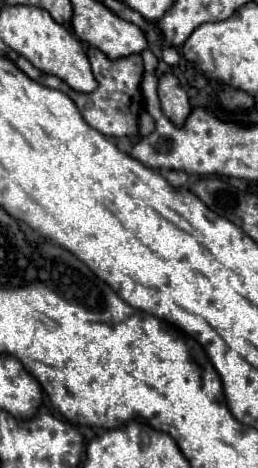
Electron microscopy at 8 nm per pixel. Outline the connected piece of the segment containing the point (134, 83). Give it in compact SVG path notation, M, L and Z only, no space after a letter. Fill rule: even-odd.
M87 48L87 52L91 56L97 56L97 64L101 64L99 68L95 68L95 76L97 76L97 82L99 82L99 88L91 94L81 94L81 92L75 92L73 88L69 88L63 80L55 78L55 76L49 76L49 74L43 74L41 70L37 70L27 58L19 56L17 58L17 68L21 72L25 72L31 80L39 82L39 84L45 84L49 88L55 88L55 90L61 90L65 92L79 108L83 120L99 130L101 134L105 136L137 136L139 134L139 128L137 128L137 118L139 118L139 112L143 110L143 96L141 96L141 78L143 78L143 60L141 60L141 54L131 54L131 56L125 56L125 58L117 58L117 60L111 60L107 58L101 50L97 48ZM103 64L107 64L107 70L103 70Z

